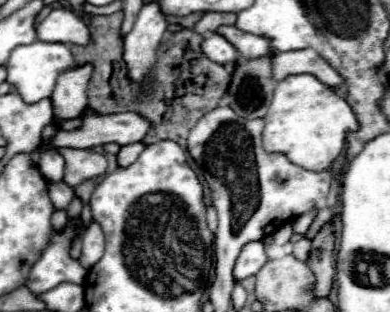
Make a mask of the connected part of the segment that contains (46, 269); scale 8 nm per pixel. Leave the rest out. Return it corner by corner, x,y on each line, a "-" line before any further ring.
71,218
71,220
67,220
63,230
51,232
51,240
49,240
47,248
29,268
29,276
25,282
25,286
35,296
55,288
61,282
73,282
73,284
85,282
87,270
69,256
73,240
81,232
83,232
81,218

